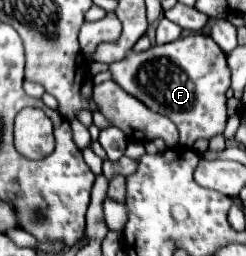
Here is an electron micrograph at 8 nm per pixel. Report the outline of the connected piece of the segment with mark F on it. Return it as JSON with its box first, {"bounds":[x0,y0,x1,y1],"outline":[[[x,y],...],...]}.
{"bounds":[110,33,230,147],"outline":[[[202,33],[180,37],[148,51],[130,51],[124,59],[110,65],[112,79],[148,109],[174,121],[180,131],[180,145],[192,147],[196,139],[212,139],[224,133],[226,91],[230,89],[230,69],[224,51]]]}

